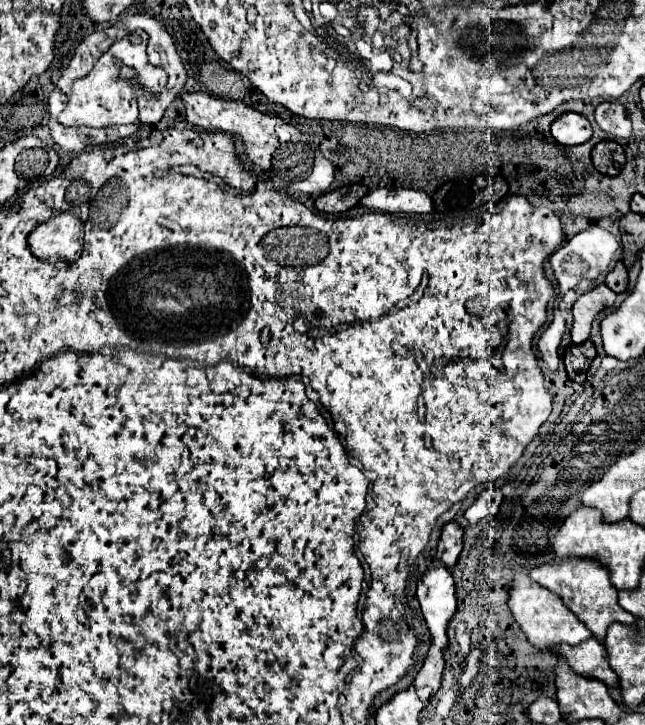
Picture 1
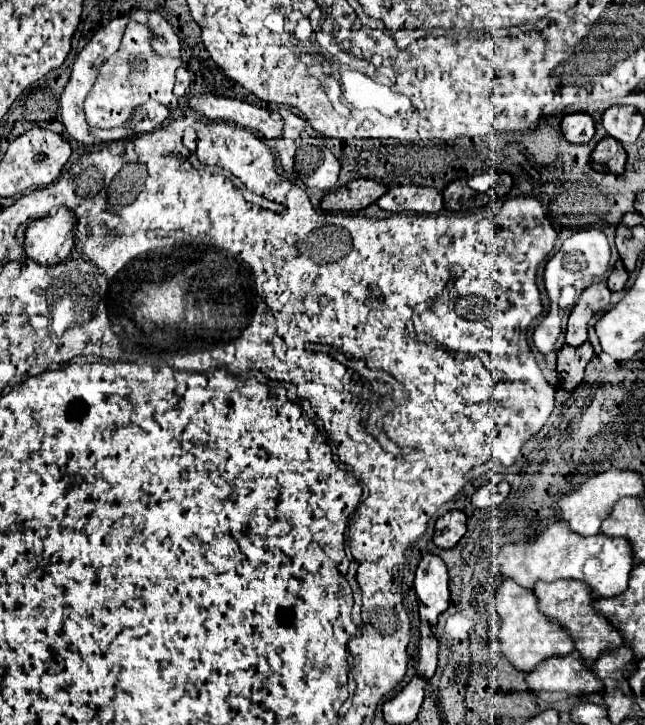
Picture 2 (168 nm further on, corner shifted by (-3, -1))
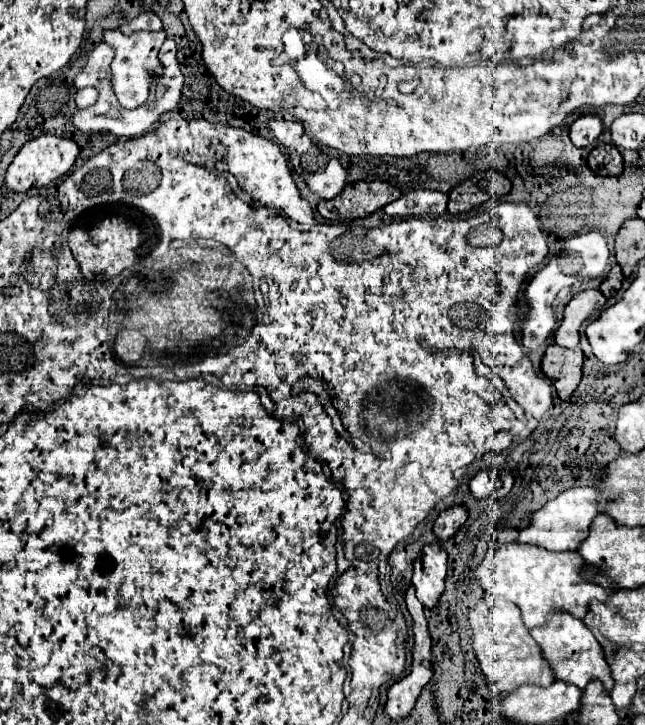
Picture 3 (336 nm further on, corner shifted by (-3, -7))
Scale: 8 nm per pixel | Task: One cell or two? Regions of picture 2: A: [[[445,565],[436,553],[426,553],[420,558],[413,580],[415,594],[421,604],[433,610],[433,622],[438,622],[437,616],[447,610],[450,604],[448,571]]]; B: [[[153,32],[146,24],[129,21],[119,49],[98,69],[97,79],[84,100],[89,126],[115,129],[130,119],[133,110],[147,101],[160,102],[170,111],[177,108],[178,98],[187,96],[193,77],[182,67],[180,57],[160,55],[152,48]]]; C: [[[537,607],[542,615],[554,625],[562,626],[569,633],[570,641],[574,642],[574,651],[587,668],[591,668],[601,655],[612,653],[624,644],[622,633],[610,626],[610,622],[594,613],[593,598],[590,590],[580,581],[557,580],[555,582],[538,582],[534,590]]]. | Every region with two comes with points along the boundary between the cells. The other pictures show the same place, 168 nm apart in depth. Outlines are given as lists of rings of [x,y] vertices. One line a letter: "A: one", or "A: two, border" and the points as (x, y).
A: one
B: two, border (181, 67), (175, 72), (173, 84), (173, 95), (177, 99)
C: one

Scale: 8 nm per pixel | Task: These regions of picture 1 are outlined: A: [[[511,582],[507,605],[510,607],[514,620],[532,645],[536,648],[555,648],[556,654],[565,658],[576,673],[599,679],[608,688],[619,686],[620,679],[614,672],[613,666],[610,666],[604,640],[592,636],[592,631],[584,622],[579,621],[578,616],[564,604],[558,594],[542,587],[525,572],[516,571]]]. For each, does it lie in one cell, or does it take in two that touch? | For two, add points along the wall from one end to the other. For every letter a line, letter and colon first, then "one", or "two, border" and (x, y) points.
A: two, border (592, 636), (578, 644), (561, 643), (555, 648)

